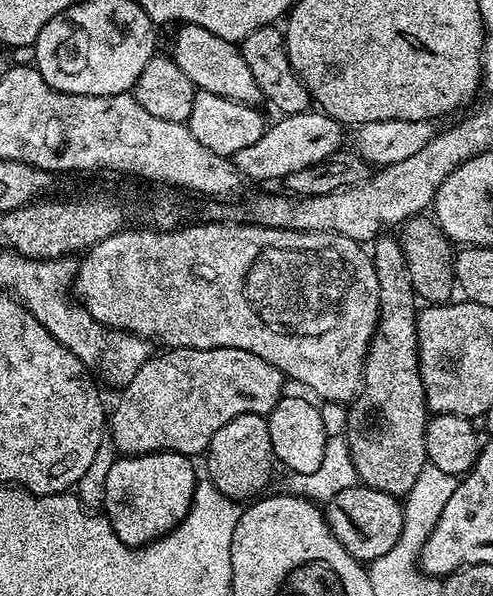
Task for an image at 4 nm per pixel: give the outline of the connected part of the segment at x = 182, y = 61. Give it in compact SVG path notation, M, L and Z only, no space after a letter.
M181 23L175 31L170 58L178 65L178 69L182 69L182 73L186 73L186 77L190 77L197 89L218 93L218 97L233 99L239 103L256 105L261 102L258 81L254 81L254 73L250 73L250 67L246 65L237 44L226 41L215 33L210 33L210 29L202 29L193 23Z

